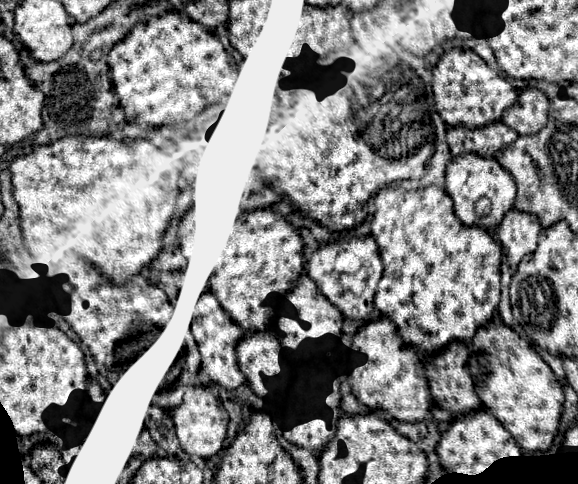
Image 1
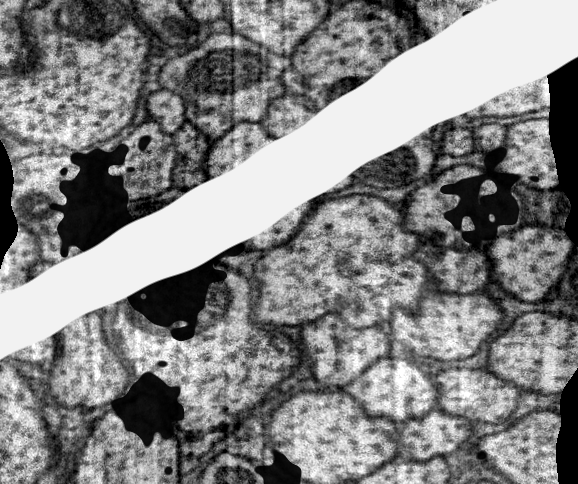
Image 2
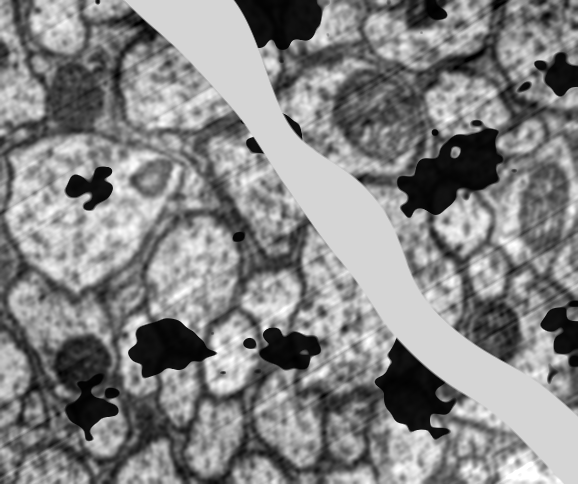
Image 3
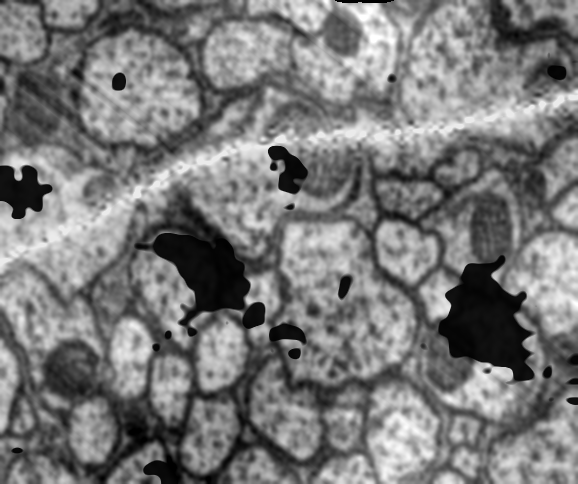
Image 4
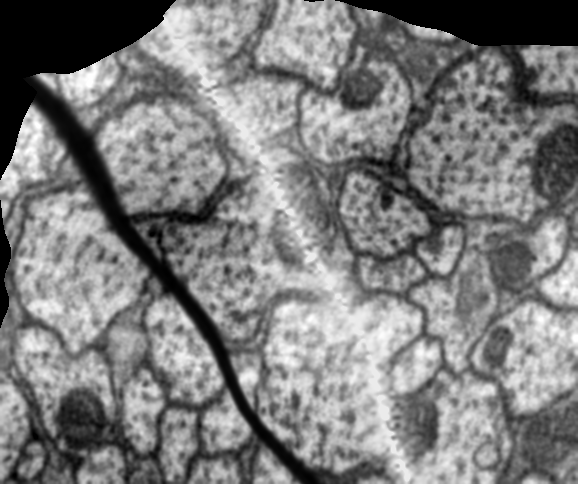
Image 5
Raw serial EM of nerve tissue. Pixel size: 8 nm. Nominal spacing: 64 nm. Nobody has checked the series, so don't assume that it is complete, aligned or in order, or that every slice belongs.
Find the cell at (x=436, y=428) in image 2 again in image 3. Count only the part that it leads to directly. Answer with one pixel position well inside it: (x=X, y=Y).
(x=180, y=378)

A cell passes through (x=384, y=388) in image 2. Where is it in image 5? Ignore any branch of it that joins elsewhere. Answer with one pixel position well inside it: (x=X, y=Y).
(x=228, y=424)

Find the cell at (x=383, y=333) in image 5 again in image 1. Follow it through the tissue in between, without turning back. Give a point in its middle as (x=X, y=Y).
(x=470, y=177)

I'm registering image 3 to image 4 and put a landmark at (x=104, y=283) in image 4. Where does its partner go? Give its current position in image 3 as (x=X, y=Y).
(x=119, y=283)

